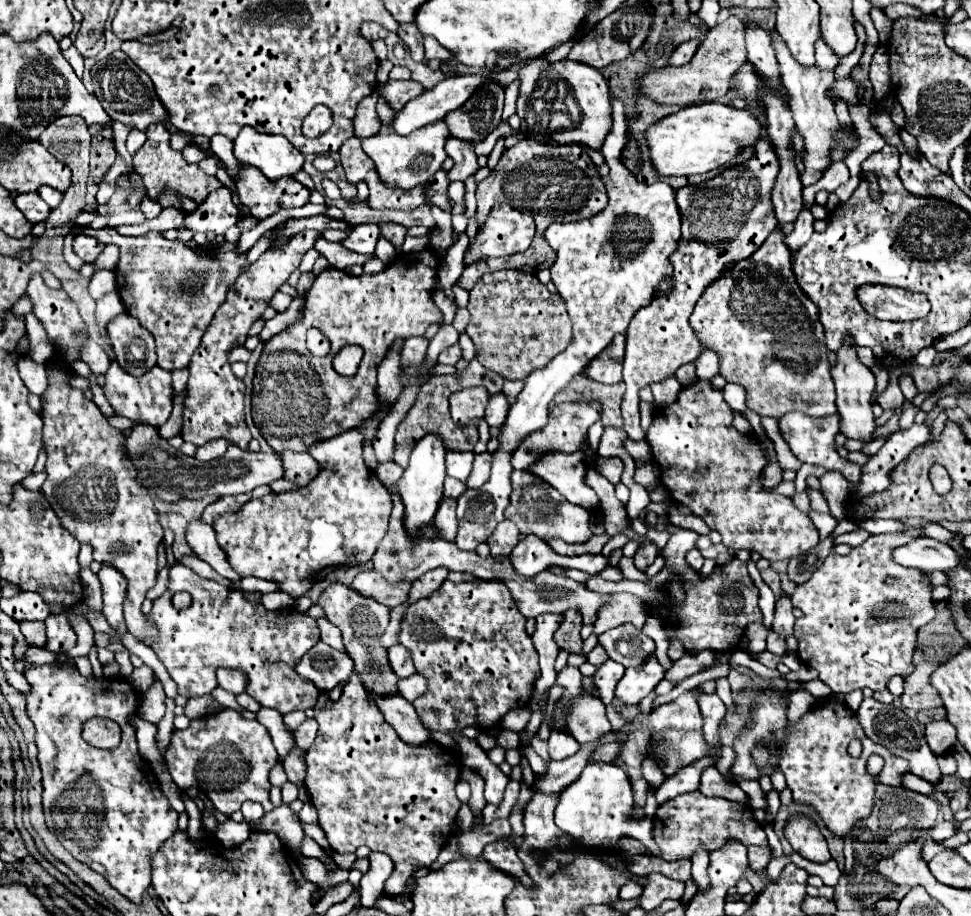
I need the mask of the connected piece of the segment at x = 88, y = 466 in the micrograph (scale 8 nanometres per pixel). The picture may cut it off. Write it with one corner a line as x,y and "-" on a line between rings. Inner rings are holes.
34,274
28,284
28,296
34,302
34,314
40,318
48,332
48,342
54,346
54,356
50,360
52,374
48,378
50,386
42,394
42,420
44,420
44,444
48,452
46,460
46,474
48,480
42,484
42,492
52,504
54,512
58,514
62,526
76,538
86,540
94,546
94,560
100,564
112,564
116,566
126,578
128,578
128,596
124,602
124,618
128,632
132,632
136,638
140,638
144,644
152,644
156,640
156,624
142,612
142,598
146,598
146,592
156,584
158,576
158,542
164,536
164,530
158,522
158,514
154,510
154,502
150,494
134,482
134,468
126,460
126,448
124,448
124,434
112,426
108,426
106,418
98,410
98,406
92,400
84,400
82,390
74,390
68,386
70,372
64,372
64,368
70,368
72,360
80,356
80,342
72,340
74,332
86,332
86,324
78,314
76,304
66,296
64,290
50,290
44,286
42,276

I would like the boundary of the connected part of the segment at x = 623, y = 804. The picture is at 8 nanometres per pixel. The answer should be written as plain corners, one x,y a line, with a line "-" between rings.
590,762
584,768
584,774
562,792
554,820
560,830
568,832
584,848
612,848
618,838
632,836
658,854
656,844
652,842
652,818
630,820
632,808
632,786
626,772
616,764

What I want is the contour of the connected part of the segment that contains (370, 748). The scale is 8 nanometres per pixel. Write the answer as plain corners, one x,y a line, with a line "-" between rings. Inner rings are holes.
356,672
351,675
352,678
344,686
342,698
338,702
332,702
328,696
320,696
314,706
320,728
314,744
306,752
308,772
304,786
308,790
310,802
318,810
320,828
326,832
332,850
356,852
358,846
368,846
370,850
384,852
394,860
396,880
386,880
384,886
384,892
388,896
394,896
404,890
406,880
412,876
412,872
422,866
430,866
438,858
440,848
448,842
446,838
448,834
452,834
450,822
460,808
460,800
456,798
454,788
460,780
462,760
456,752
448,752
438,742
424,742
414,746
400,740
396,730
384,720
376,704
368,696
364,696
366,690
359,680
359,675

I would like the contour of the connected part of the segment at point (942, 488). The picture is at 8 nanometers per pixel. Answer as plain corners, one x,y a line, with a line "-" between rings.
932,467
932,485
936,493
946,495
952,489
952,481
944,467

